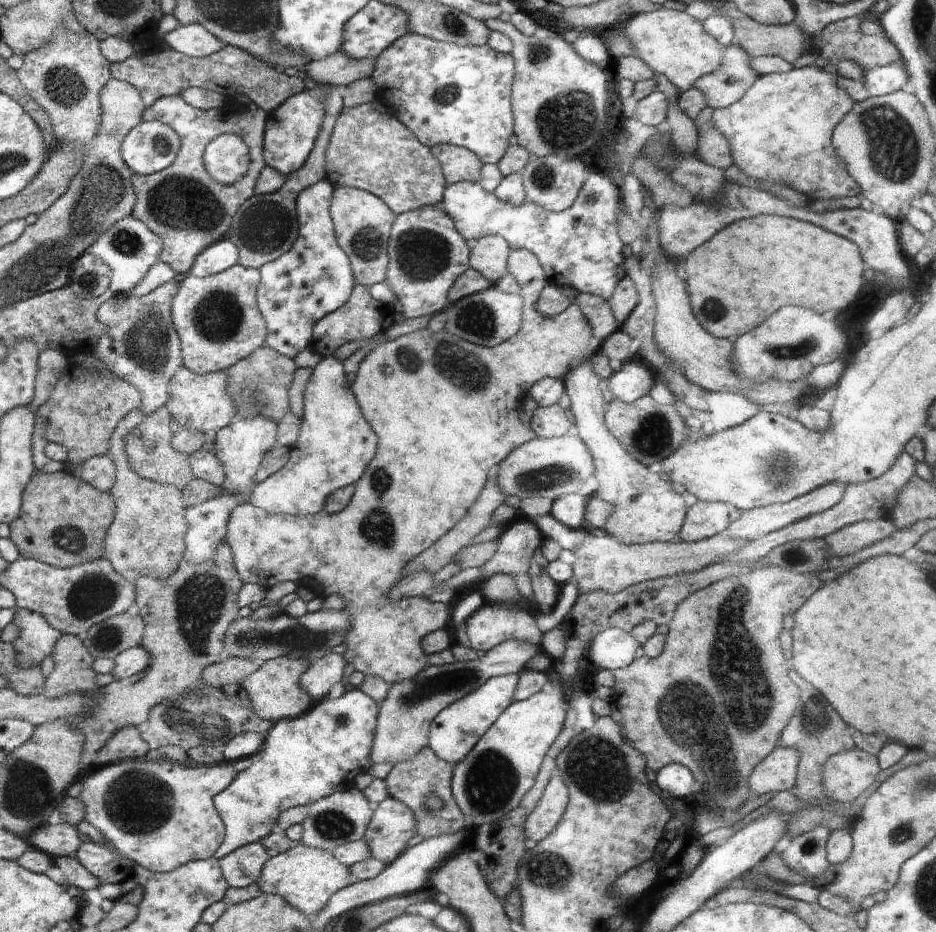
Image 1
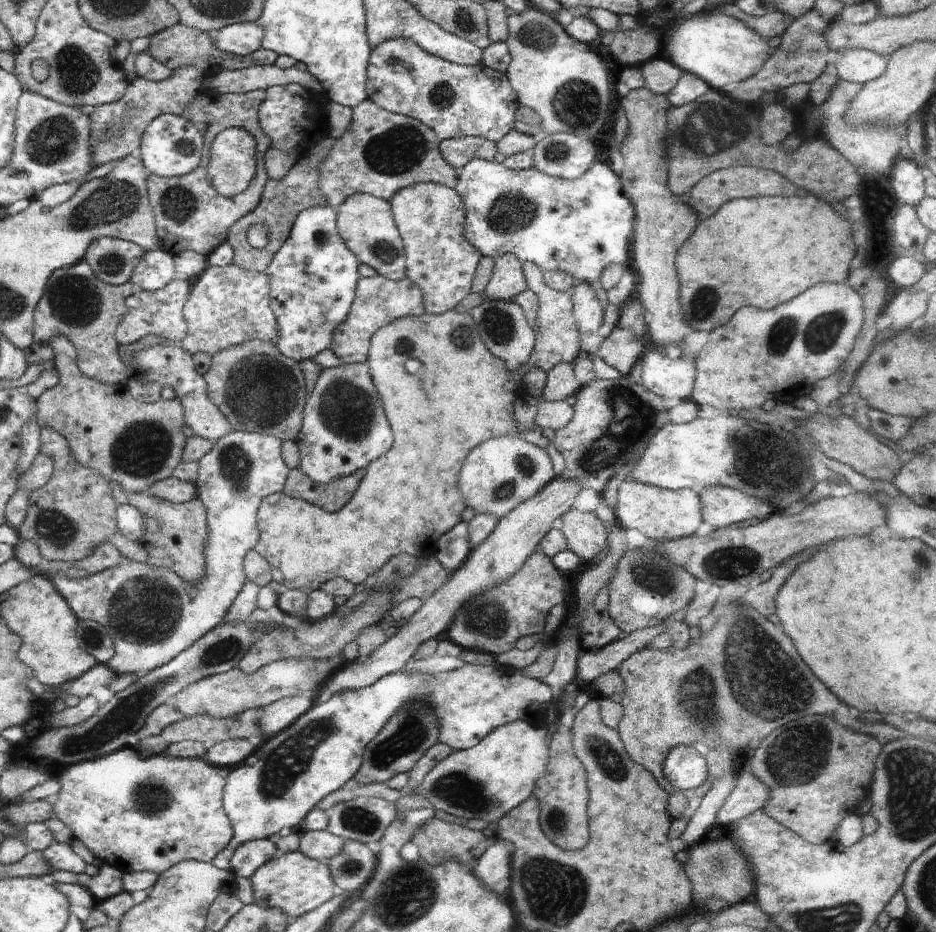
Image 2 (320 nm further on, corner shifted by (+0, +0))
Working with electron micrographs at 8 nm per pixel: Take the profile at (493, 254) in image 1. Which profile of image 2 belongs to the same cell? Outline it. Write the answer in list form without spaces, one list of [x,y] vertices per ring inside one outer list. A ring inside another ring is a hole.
[[[504,253],[494,257],[494,270],[485,291],[482,293],[490,300],[512,301],[513,298],[527,289],[522,262],[512,253]]]

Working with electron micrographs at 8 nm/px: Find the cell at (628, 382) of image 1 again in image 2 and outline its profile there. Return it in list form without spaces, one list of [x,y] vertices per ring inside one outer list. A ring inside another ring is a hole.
[[[644,351],[638,364],[643,361],[642,373],[638,374],[640,382],[654,394],[680,398],[690,401],[695,387],[697,374],[696,357],[686,354],[668,357],[659,352]]]

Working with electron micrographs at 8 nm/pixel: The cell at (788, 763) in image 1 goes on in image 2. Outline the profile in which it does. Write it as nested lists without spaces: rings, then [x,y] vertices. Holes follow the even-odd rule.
[[[751,772],[749,776],[744,774],[738,776],[737,785],[718,811],[715,825],[728,830],[741,818],[755,810],[762,809],[768,797],[768,787]]]

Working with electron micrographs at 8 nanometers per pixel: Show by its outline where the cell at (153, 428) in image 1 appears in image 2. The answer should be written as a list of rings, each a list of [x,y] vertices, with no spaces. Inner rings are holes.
[[[65,336],[52,337],[49,345],[54,350],[59,383],[37,400],[41,430],[50,428],[64,435],[78,462],[120,484],[128,494],[142,493],[156,481],[173,476],[186,442],[182,434],[185,410],[180,399],[142,402],[127,386],[101,383],[85,375],[77,365],[76,347]]]

